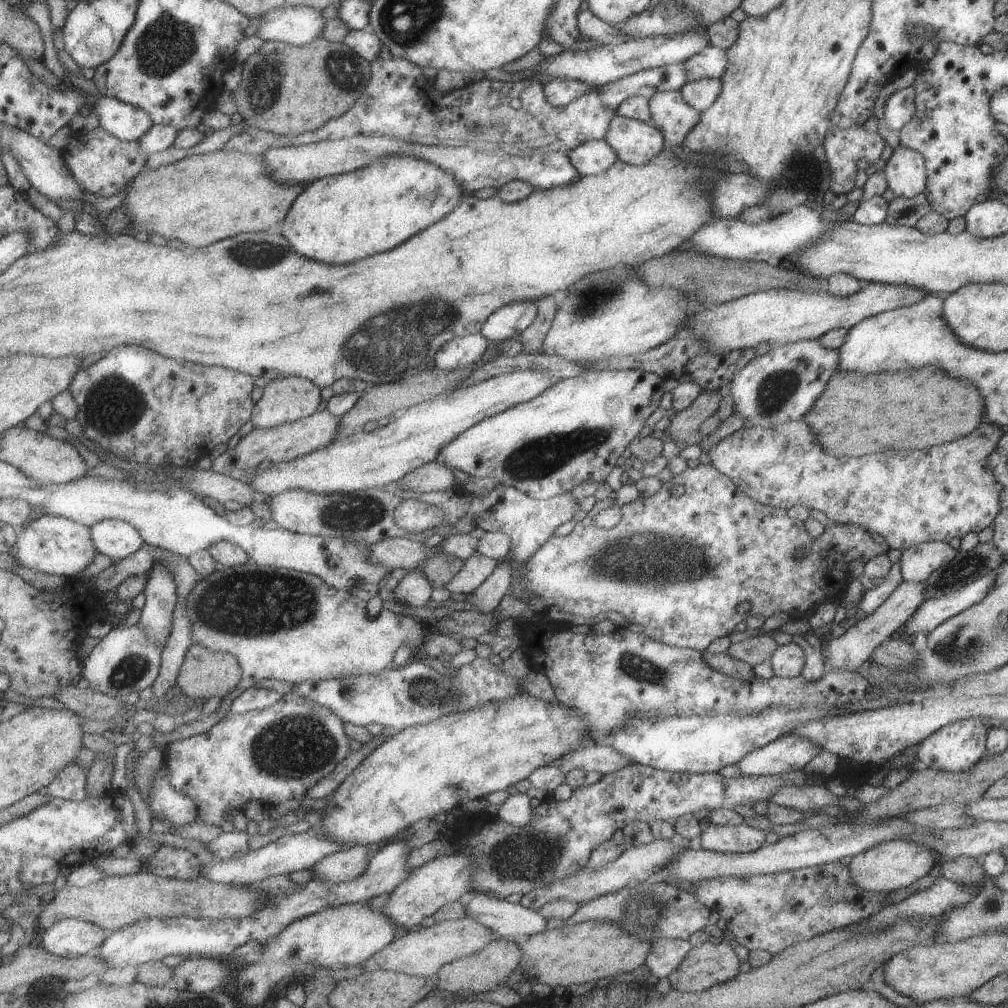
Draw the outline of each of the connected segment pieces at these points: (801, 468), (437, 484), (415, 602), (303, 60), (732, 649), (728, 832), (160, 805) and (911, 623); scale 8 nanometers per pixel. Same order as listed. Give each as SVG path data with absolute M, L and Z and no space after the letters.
M799 420L774 427L743 426L708 449L710 463L751 500L785 510L795 505L817 509L833 523L856 524L869 533L877 532L890 548L900 551L922 542L948 543L955 536L961 538L968 532L978 533L991 524L1000 511L998 496L1003 487L995 482L986 461L1003 434L997 425L981 422L971 434L927 450L885 450L861 458L835 458L821 452L807 424Z
M431 461L397 479L396 484L406 491L428 493L457 486L456 479L444 464Z
M407 571L393 588L394 600L407 606L431 605L432 584L417 571Z
M317 35L301 46L283 41L264 41L258 52L243 63L240 85L232 91L244 123L276 135L298 135L316 131L332 118L341 116L363 92L370 77L370 62L355 54L346 44L332 43Z
M769 633L755 635L738 643L731 643L726 653L731 656L731 658L736 658L754 667L760 662L769 660L773 651L778 647L778 645L769 638L769 635Z
M743 822L740 825L702 824L697 846L708 851L748 853L764 843L766 833Z
M166 760L164 766L155 774L150 797L145 803L151 809L153 816L163 817L174 824L196 822L198 808L195 799L180 793L173 788L168 778Z
M996 569L985 573L981 578L964 584L948 595L924 600L901 625L901 637L911 639L917 632L927 634L938 624L953 615L959 614L968 606L980 601L991 588Z

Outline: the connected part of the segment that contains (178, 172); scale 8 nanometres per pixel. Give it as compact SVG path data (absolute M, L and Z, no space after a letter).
M226 148L193 155L156 169L147 167L128 184L128 193L124 198L123 208L132 220L129 232L143 237L157 234L167 241L180 240L186 246L206 247L241 233L277 230L305 186L275 184L271 177L265 174L265 169L264 156L230 151Z

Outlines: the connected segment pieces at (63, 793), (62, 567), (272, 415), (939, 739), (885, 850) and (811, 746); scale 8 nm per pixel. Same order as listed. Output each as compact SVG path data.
M71 763L48 786L50 797L83 802L88 797L87 777L89 770L83 770L77 763Z
M44 514L41 518L21 527L16 545L11 550L18 564L66 578L77 577L83 573L98 553L92 537L92 527L67 517L49 514Z
M288 376L267 382L263 397L254 407L253 422L268 429L309 417L321 402L319 388L309 379Z
M961 719L943 725L926 736L915 752L924 768L952 773L963 772L986 755L986 728L979 719Z
M894 838L854 854L849 868L855 886L874 893L885 893L909 886L919 877L928 874L938 860L939 857L930 848L915 841Z
M787 733L765 746L752 750L736 764L741 775L780 775L799 771L821 752L811 739Z

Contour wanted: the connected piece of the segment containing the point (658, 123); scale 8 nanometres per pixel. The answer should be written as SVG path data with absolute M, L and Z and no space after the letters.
M680 90L659 91L648 99L651 124L662 134L665 148L682 146L699 113L683 102Z

